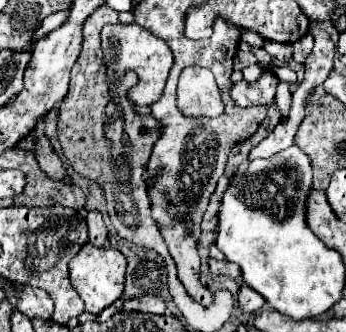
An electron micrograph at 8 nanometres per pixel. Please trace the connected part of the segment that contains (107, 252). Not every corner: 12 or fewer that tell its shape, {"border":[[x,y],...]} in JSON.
{"border":[[89,211],[89,243],[69,263],[69,279],[99,315],[123,293],[127,261],[105,249],[107,227]]}

